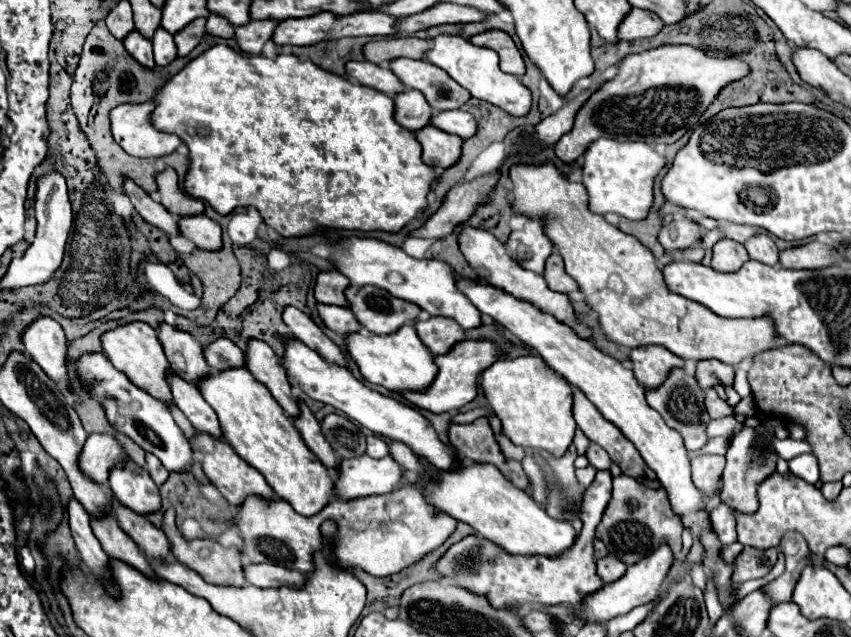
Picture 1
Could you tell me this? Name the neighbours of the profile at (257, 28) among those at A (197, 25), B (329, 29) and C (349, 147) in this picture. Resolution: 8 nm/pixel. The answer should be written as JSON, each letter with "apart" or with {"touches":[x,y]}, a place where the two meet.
{"A":"apart","B":{"touches":[275,29]},"C":{"touches":[249,54]}}

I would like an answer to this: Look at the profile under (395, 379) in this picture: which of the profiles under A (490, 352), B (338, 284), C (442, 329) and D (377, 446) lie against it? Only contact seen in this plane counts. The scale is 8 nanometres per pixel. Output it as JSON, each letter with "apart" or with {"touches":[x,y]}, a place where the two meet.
{"A":{"touches":[429,383]},"B":"apart","C":{"touches":[421,340]},"D":"apart"}

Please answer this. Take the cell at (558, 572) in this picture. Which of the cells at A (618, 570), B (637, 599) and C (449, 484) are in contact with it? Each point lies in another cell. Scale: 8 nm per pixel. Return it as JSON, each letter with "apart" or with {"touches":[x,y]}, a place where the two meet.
{"A":{"touches":[597,572]},"B":{"touches":[589,595]},"C":{"touches":[521,554]}}

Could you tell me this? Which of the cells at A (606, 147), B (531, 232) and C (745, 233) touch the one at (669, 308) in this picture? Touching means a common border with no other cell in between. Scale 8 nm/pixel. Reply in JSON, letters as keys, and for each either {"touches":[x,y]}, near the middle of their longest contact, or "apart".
{"A":{"touches":[588,201]},"B":{"touches":[544,229]},"C":"apart"}

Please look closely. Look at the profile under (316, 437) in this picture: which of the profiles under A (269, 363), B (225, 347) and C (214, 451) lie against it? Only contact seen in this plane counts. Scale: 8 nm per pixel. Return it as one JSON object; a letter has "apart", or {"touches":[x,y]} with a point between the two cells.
{"A":{"touches":[299,410]},"B":"apart","C":"apart"}

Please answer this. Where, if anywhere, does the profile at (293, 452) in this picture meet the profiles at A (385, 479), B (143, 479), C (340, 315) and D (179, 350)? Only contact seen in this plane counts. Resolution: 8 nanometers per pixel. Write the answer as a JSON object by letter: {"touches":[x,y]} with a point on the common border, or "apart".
{"A":{"touches":[333,485]},"B":"apart","C":"apart","D":{"touches":[203,377]}}

